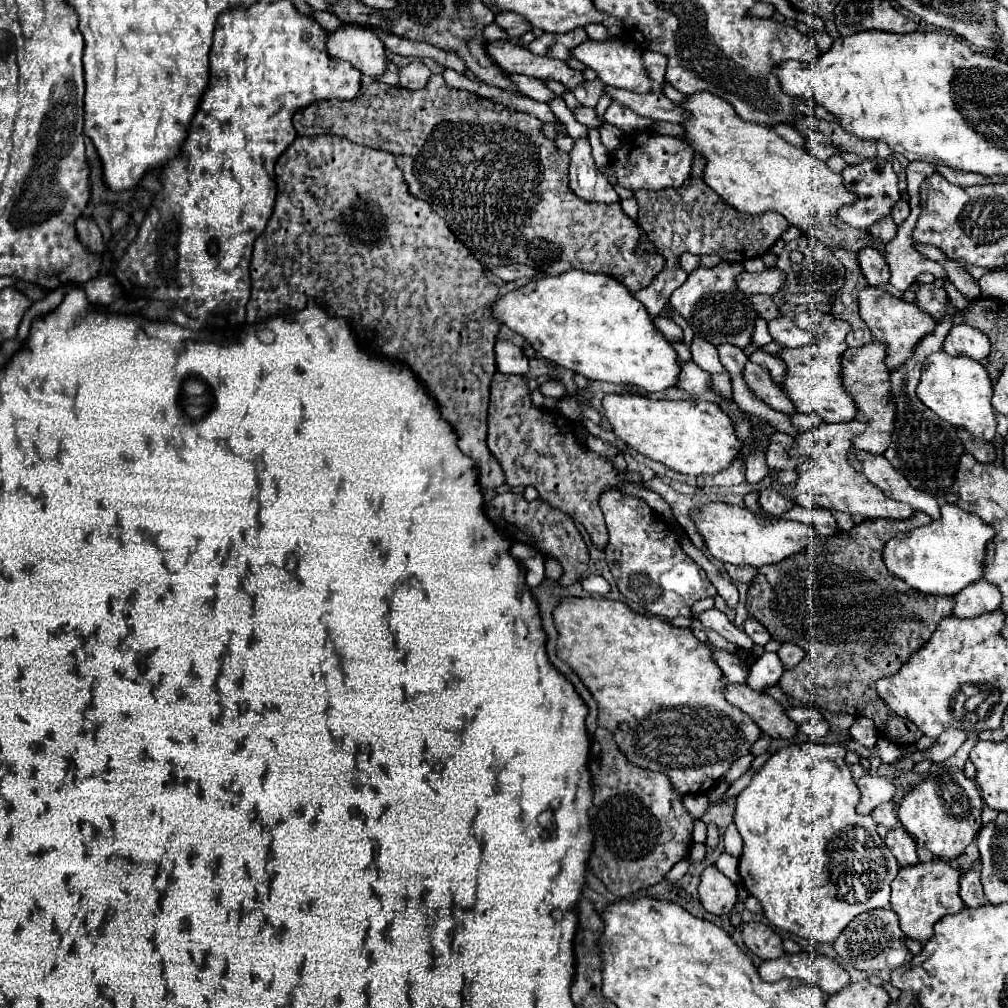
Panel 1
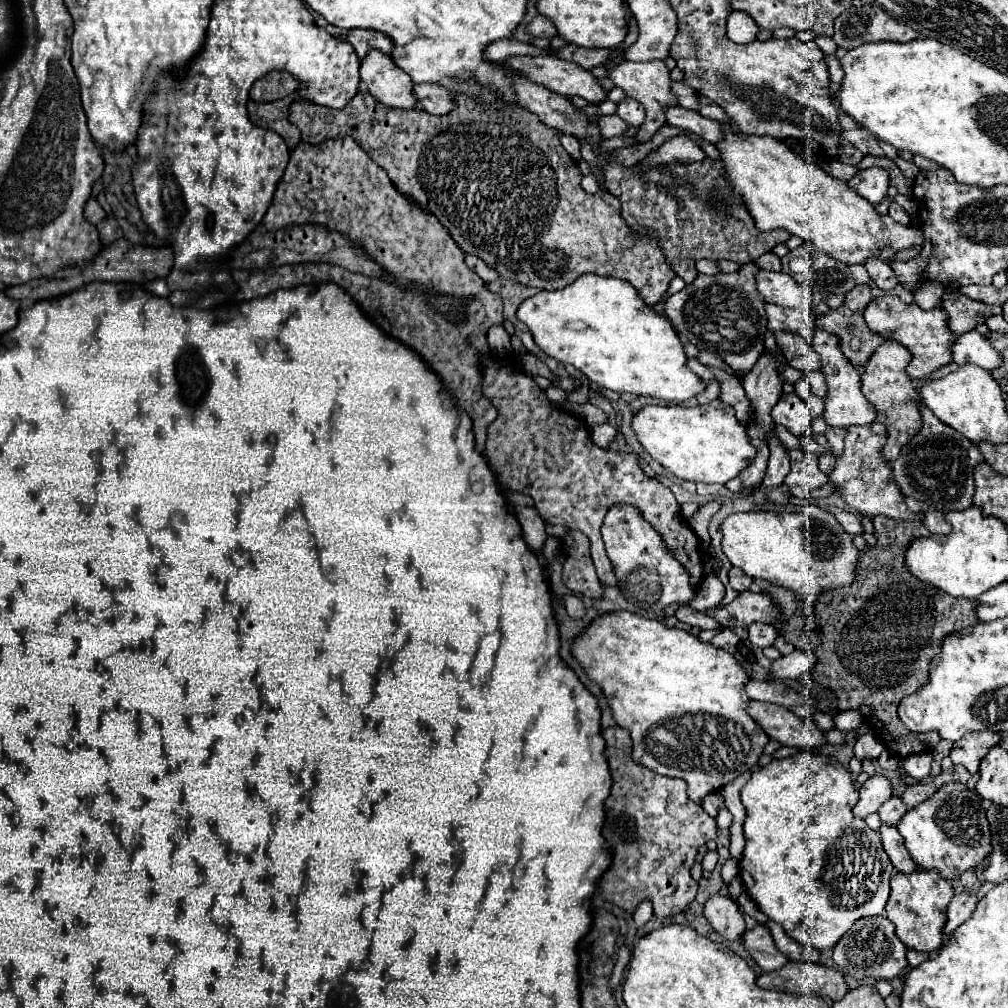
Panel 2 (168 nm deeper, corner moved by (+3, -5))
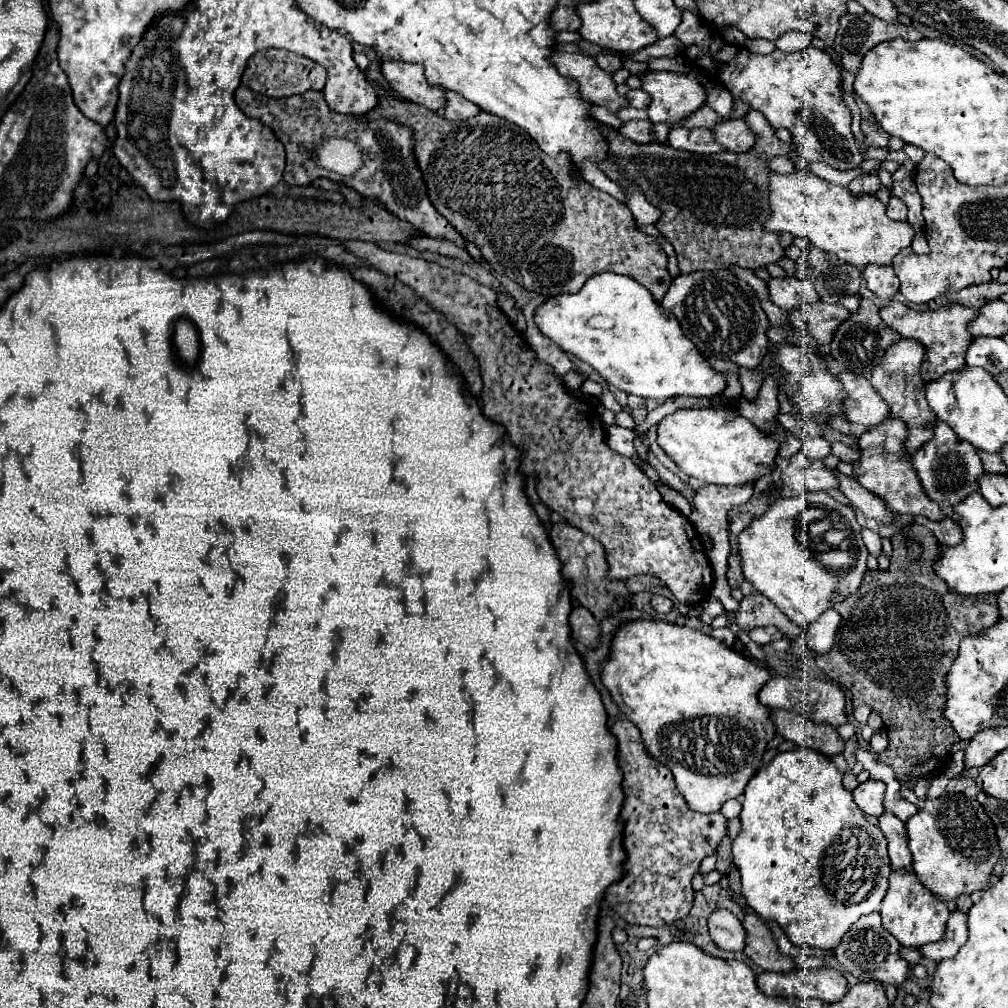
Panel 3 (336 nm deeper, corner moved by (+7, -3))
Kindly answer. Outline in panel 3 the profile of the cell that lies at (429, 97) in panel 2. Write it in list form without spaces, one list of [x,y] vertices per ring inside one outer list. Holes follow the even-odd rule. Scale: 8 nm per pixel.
[[[448,91],[448,103],[444,107],[444,117],[450,121],[464,121],[468,117],[476,117],[476,113],[480,113],[480,109],[466,101],[464,97],[460,97],[458,93],[450,93]]]

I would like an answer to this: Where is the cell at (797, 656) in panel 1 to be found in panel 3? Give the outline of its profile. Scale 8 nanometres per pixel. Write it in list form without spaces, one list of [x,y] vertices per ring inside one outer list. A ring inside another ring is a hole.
[[[780,499],[780,503],[776,501],[762,517],[754,519],[750,527],[738,535],[738,545],[744,577],[756,587],[758,593],[774,601],[788,619],[806,629],[814,619],[820,617],[820,613],[858,591],[866,573],[868,549],[862,543],[862,527],[850,513],[850,507],[846,521],[854,521],[854,531],[844,539],[842,545],[856,551],[826,551],[826,543],[812,543],[812,539],[808,539],[808,527],[800,523],[800,513],[800,505],[794,507],[794,499]]]

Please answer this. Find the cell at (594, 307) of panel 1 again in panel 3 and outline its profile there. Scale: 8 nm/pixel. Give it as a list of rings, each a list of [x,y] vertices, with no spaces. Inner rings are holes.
[[[600,273],[590,277],[578,293],[556,295],[544,301],[536,311],[536,323],[540,331],[560,349],[576,355],[584,363],[590,363],[602,375],[602,379],[626,393],[644,399],[668,399],[678,395],[714,397],[728,387],[726,375],[714,371],[714,367],[698,353],[696,345],[684,337],[676,317],[664,313],[662,305],[652,299],[648,289],[626,275]]]

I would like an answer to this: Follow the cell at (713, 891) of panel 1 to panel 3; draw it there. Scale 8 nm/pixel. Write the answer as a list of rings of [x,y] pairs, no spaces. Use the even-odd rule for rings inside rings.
[[[716,909],[708,919],[712,941],[724,951],[742,951],[746,945],[746,929],[742,921],[728,909]]]

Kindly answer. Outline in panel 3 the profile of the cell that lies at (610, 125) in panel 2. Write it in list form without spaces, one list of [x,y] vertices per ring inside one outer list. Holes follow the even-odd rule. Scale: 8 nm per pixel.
[[[628,121],[624,123],[620,133],[636,143],[656,143],[658,141],[654,137],[654,125],[650,121]]]

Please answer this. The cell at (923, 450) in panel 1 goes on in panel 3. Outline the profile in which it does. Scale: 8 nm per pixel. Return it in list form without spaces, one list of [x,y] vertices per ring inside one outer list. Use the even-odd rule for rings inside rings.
[[[942,421],[934,429],[934,439],[922,445],[916,455],[912,455],[912,463],[924,485],[926,495],[936,501],[946,515],[952,513],[952,507],[956,503],[960,503],[970,493],[978,491],[978,479],[984,473],[978,451],[968,445],[968,441],[960,441],[960,437],[956,437],[956,433]]]

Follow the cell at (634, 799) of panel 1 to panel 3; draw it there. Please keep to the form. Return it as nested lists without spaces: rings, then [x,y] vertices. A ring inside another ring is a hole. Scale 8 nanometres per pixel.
[[[620,719],[610,729],[618,739],[620,769],[624,773],[624,849],[628,861],[624,863],[622,881],[614,883],[606,891],[610,907],[628,923],[636,925],[670,925],[688,915],[694,889],[692,877],[696,875],[700,861],[716,853],[718,843],[728,831],[728,819],[722,813],[694,813],[688,809],[684,797],[676,789],[672,771],[648,755],[640,729]]]

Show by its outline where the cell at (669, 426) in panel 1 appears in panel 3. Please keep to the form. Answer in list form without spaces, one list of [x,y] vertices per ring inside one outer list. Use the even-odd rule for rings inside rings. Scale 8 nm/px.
[[[682,409],[672,415],[666,415],[658,423],[658,445],[670,455],[670,459],[690,477],[696,477],[704,483],[714,485],[744,485],[756,483],[760,477],[768,475],[776,469],[776,455],[778,455],[778,441],[760,433],[756,425],[752,425],[746,417],[732,409]]]

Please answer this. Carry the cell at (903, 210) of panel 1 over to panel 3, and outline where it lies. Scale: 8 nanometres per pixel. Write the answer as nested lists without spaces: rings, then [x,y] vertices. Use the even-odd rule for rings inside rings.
[[[890,197],[890,201],[888,201],[888,217],[892,217],[892,219],[896,219],[896,221],[904,221],[906,219],[906,205],[902,203],[902,199],[898,199],[898,197]]]

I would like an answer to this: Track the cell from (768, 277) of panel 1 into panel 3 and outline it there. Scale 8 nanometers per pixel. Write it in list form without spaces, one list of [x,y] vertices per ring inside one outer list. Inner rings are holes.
[[[796,277],[770,279],[768,289],[770,289],[770,301],[784,311],[802,309],[804,305],[816,303],[820,299],[820,295],[816,293],[810,281],[796,279]]]

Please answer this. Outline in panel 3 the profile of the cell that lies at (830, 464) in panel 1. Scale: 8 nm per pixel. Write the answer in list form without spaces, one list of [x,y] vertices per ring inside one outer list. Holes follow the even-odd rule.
[[[888,419],[880,427],[872,427],[866,433],[862,433],[858,439],[862,455],[860,461],[854,463],[854,471],[858,473],[858,483],[876,493],[878,497],[882,497],[888,503],[888,507],[900,515],[908,517],[924,515],[928,519],[940,521],[944,515],[938,509],[938,505],[924,493],[920,479],[912,469],[912,457],[904,449],[904,441],[906,441],[906,425],[900,419]]]

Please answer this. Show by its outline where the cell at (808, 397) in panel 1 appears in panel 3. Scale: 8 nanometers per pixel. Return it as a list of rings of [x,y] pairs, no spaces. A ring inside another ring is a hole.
[[[842,373],[838,377],[848,391],[848,399],[844,401],[844,415],[848,421],[878,427],[890,417],[888,405],[884,405],[884,399],[872,389],[872,383],[866,377],[856,373]]]

